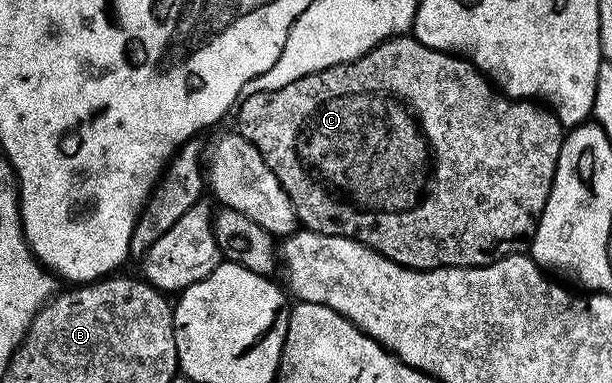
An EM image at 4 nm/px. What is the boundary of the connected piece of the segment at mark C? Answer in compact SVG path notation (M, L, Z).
M410 33L377 43L368 53L350 63L332 65L323 71L305 75L275 91L247 95L237 104L236 115L237 111L238 134L260 149L260 157L264 157L268 169L272 169L280 185L284 185L284 193L288 193L298 214L298 222L305 230L355 239L386 259L402 267L410 267L413 271L435 271L441 267L487 267L489 263L508 255L523 254L534 240L538 222L544 213L564 138L562 122L556 118L553 110L534 101L512 99L502 94L471 60L426 47Z

